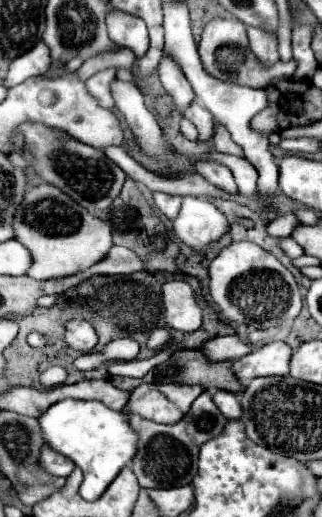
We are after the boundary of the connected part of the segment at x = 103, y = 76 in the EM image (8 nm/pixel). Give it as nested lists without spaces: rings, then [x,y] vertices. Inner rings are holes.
[[[106,68],[106,70],[100,70],[98,74],[94,74],[92,78],[86,80],[90,94],[96,96],[100,100],[100,106],[104,106],[108,110],[114,110],[114,100],[112,100],[112,94],[110,94],[110,82],[114,80],[114,76],[116,76],[116,70]]]

